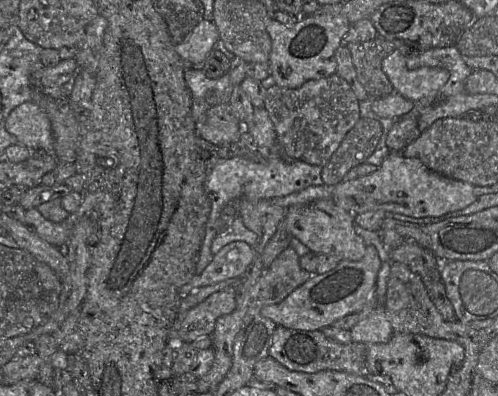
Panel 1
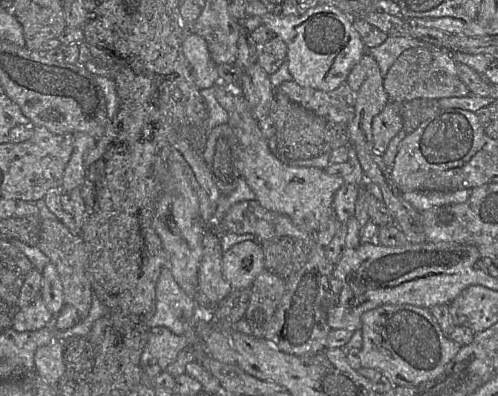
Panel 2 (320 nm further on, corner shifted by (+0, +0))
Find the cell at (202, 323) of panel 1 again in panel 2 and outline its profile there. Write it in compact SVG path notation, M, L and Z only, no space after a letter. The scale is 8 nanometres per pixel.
M163 326L150 329L140 358L142 371L149 380L153 380L188 345L189 339L185 335L175 335Z

